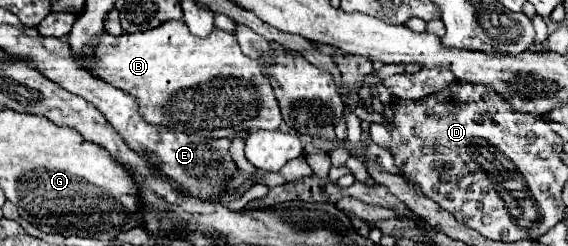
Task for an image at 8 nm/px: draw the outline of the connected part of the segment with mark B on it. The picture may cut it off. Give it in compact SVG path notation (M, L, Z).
M166 21L156 29L140 33L122 33L118 37L102 33L98 45L94 45L94 57L98 57L98 79L130 93L138 101L138 113L150 125L200 135L202 139L234 139L240 131L278 129L282 123L270 81L262 75L262 63L246 57L232 33L214 29L210 37L198 39L186 29L184 21Z

